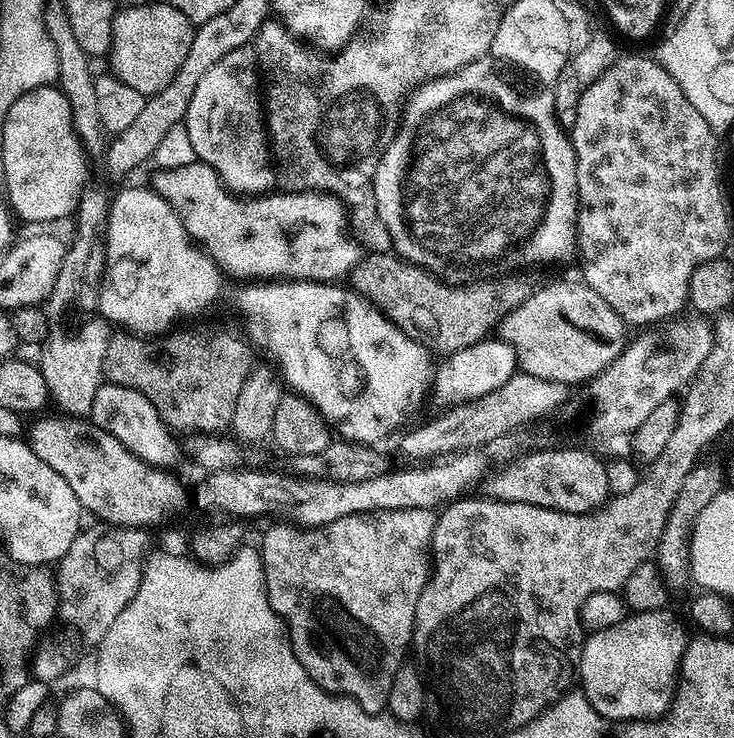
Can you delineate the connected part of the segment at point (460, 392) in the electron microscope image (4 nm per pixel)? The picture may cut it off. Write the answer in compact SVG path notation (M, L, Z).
M485 338L445 355L441 360L444 361L435 369L430 392L431 395L436 395L438 403L446 404L444 406L471 404L473 400L480 400L486 394L501 388L518 371L514 350L505 340L499 338Z

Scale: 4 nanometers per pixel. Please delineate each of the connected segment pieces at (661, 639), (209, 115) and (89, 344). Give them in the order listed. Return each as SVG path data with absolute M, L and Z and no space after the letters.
M668 608L625 615L622 622L587 635L578 661L584 696L594 706L601 719L627 722L634 719L657 719L668 711L679 675L682 654L689 641L681 620Z
M249 46L226 54L198 81L183 122L197 160L210 165L229 192L248 198L271 193L277 187L277 169L262 107L262 77L254 49Z
M93 314L85 324L80 324L77 328L68 328L64 320L51 321L48 338L39 349L38 367L46 382L49 401L56 403L64 411L61 413L91 413L94 394L104 380L104 359L113 335L109 321L99 314Z

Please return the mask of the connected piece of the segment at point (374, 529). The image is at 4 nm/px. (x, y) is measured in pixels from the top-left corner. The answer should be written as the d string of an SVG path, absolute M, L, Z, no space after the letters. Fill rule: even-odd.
M418 508L406 510L378 510L377 512L363 512L362 514L350 514L346 518L338 518L334 522L324 524L320 528L306 528L292 524L276 524L264 536L264 545L259 545L258 551L264 567L264 581L268 587L270 604L278 615L283 617L288 626L288 636L292 639L292 649L302 662L302 666L309 672L316 683L321 684L333 694L343 694L352 697L367 712L383 713L388 707L388 695L390 686L394 682L394 674L406 662L404 656L410 652L409 645L412 642L412 627L414 626L414 614L418 606L418 598L426 586L430 575L430 549L432 535L436 525L437 513L431 508ZM376 655L376 664L372 664L371 656ZM348 675L348 680L336 680L336 676Z

